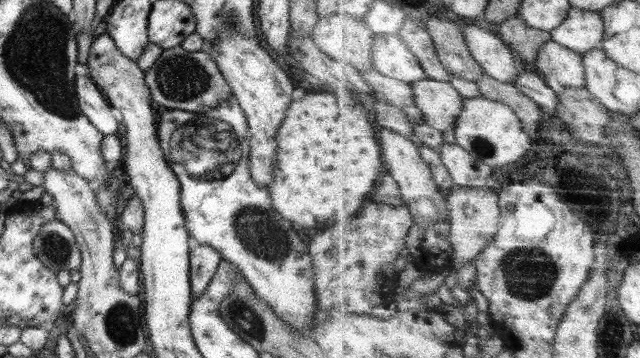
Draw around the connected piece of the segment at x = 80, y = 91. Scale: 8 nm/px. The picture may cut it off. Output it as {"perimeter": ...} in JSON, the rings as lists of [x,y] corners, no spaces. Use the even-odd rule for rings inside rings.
{"perimeter":[[[75,75],[73,83],[76,102],[81,113],[103,136],[114,134],[120,119],[108,101],[104,100],[104,96],[92,79]]]}

